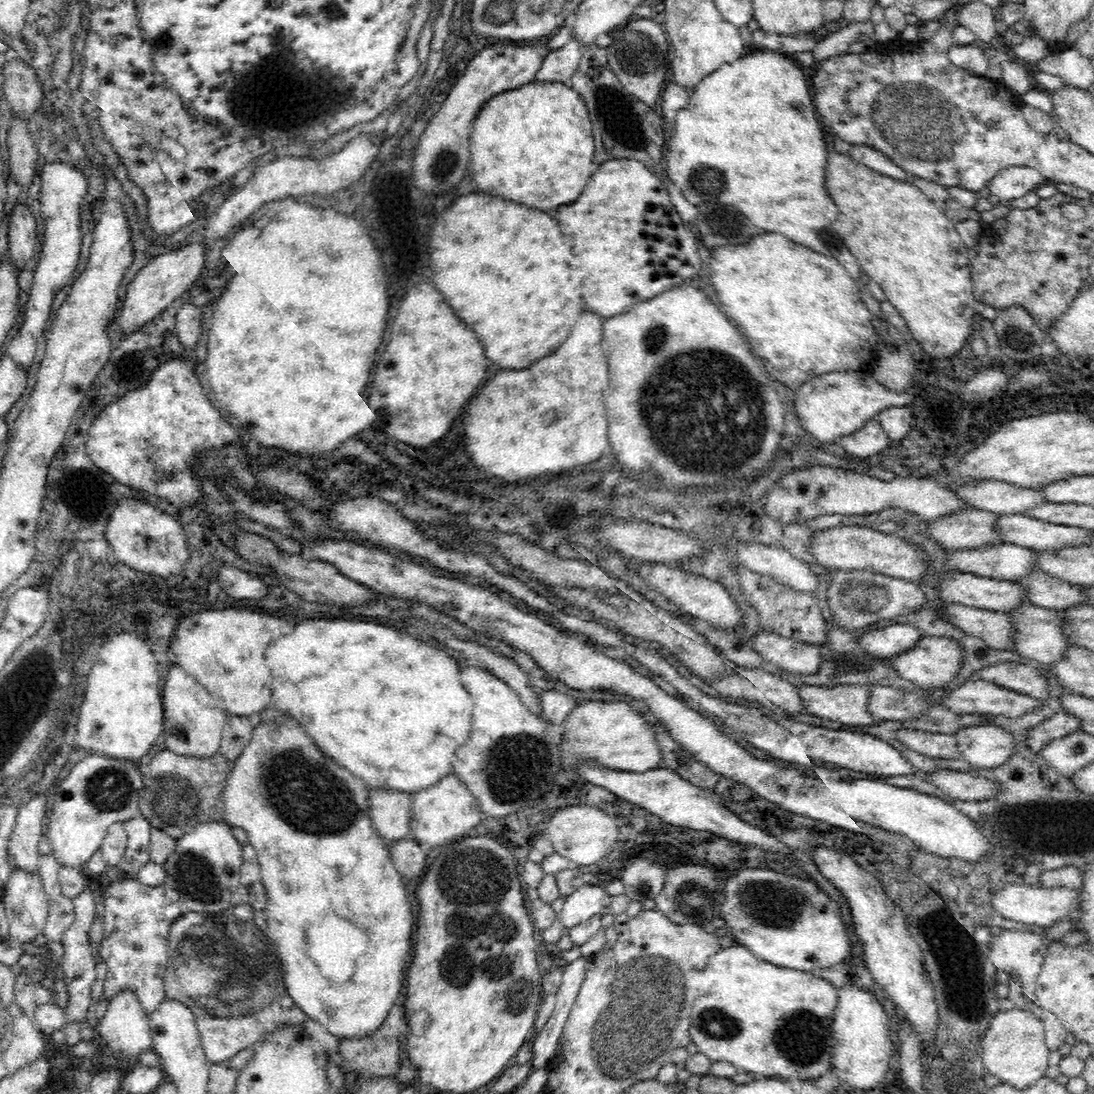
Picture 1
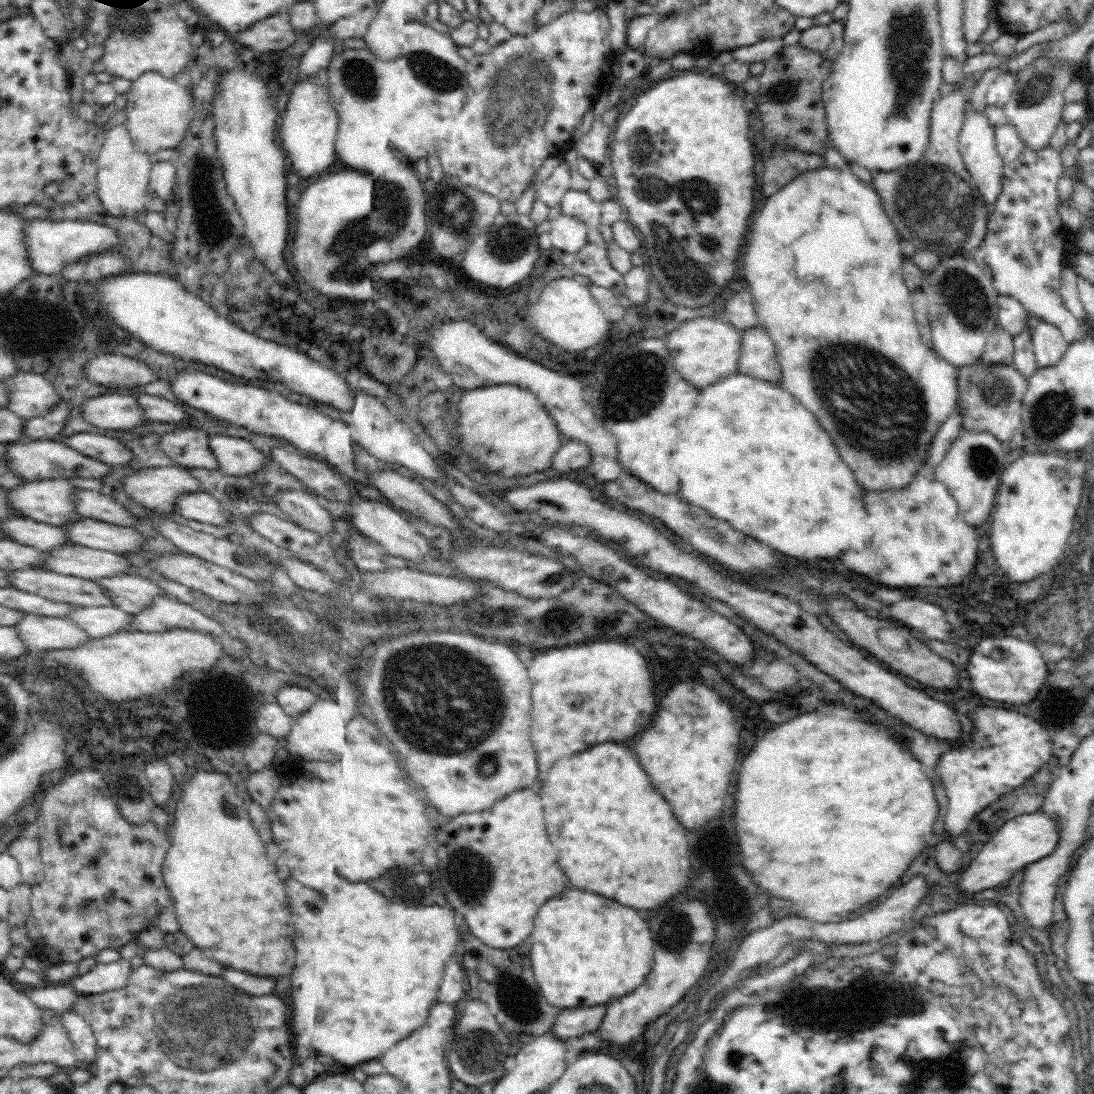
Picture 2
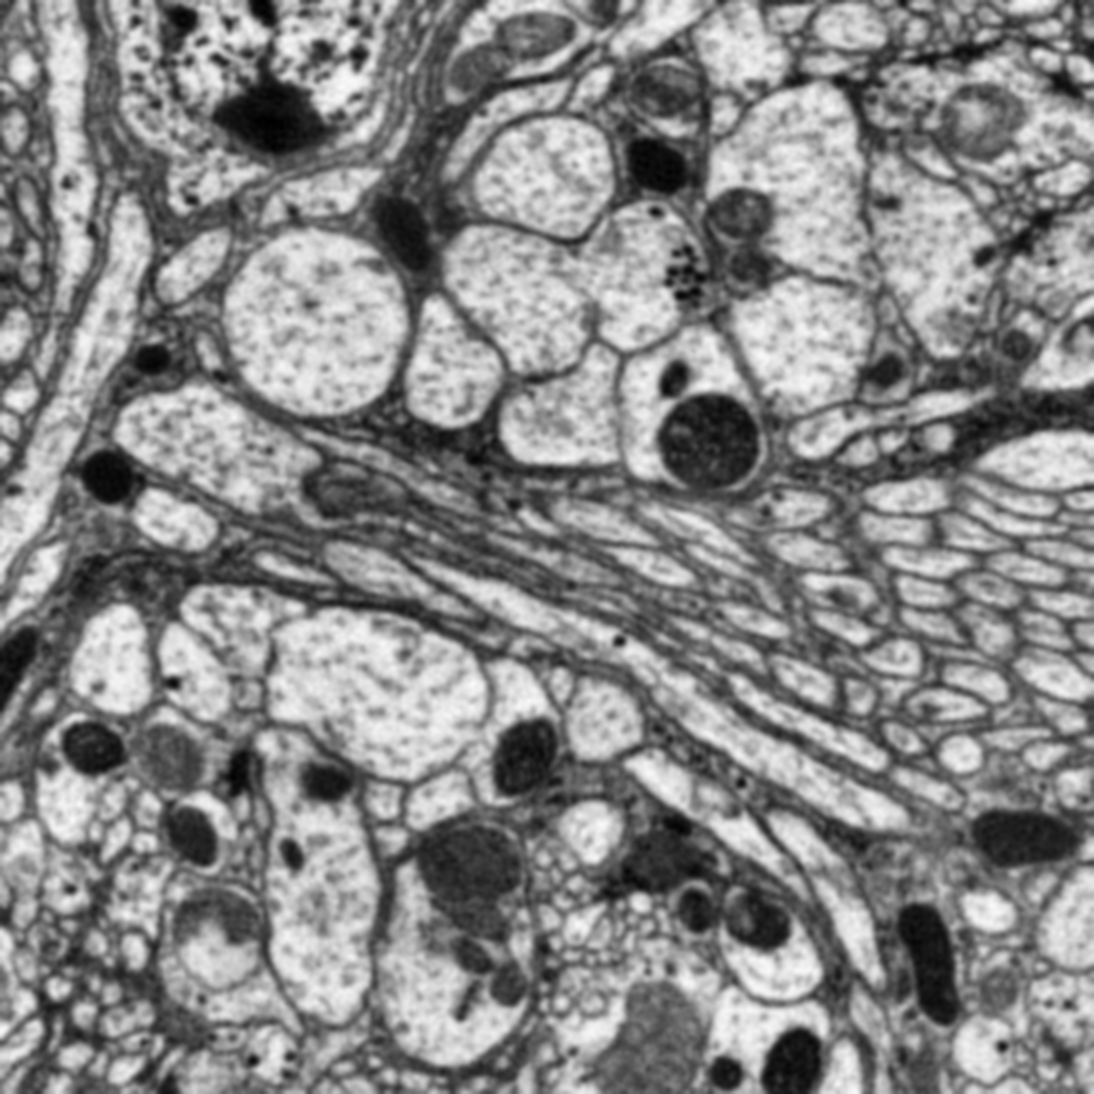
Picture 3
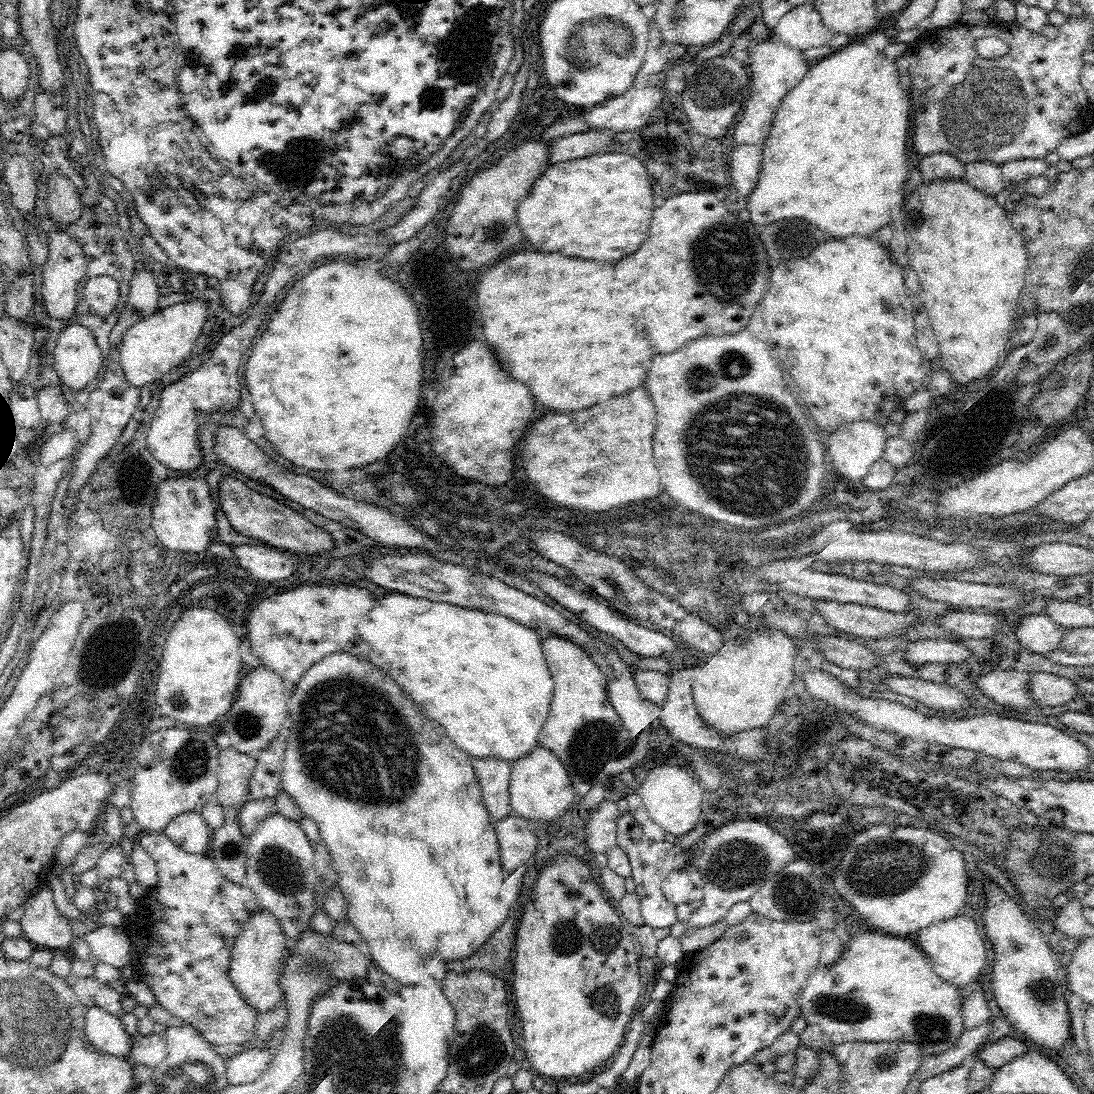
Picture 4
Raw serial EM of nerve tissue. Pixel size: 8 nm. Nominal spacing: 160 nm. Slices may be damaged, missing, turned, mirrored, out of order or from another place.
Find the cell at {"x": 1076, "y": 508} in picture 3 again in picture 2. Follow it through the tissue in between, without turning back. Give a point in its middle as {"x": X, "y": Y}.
{"x": 1, "y": 640}

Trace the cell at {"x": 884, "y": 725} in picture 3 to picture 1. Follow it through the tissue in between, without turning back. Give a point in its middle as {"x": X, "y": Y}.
{"x": 939, "y": 747}

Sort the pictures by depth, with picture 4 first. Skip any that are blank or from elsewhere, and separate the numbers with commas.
4, 2, 1, 3

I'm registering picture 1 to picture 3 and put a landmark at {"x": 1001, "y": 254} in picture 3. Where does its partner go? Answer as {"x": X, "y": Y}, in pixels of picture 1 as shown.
{"x": 970, "y": 247}

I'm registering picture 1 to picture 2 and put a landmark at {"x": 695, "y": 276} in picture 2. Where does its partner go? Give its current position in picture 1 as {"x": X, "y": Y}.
{"x": 468, "y": 884}

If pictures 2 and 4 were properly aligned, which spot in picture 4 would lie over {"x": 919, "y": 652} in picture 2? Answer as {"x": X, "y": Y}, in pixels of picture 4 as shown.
{"x": 277, "y": 532}

